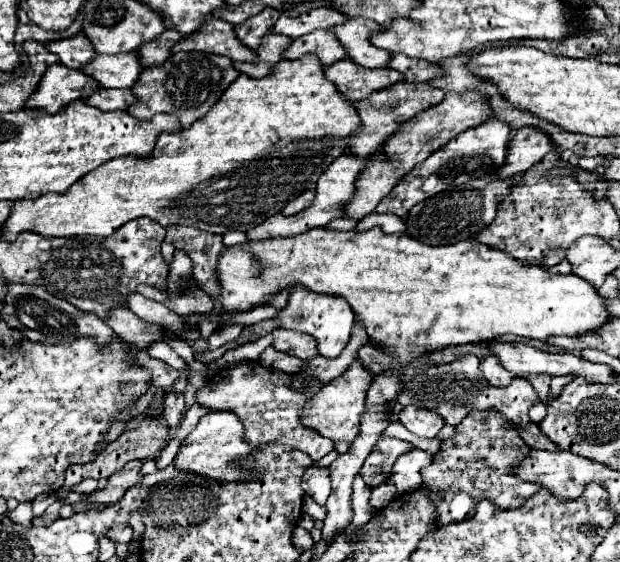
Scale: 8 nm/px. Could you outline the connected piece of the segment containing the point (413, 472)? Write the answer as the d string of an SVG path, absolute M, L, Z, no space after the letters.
M411 450L405 452L405 456L399 456L393 464L391 480L397 486L399 494L413 492L421 486L421 468L429 466L433 462L433 456L423 450Z

